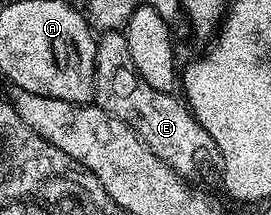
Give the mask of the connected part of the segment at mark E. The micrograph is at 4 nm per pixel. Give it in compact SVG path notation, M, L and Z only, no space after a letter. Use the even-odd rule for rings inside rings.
M105 31L96 38L97 50L95 51L95 103L107 115L115 115L115 119L123 119L135 131L141 142L147 146L151 152L163 163L167 163L170 168L184 179L192 179L201 173L201 164L205 157L214 156L217 153L217 145L211 139L209 132L198 123L186 102L178 99L172 93L155 91L143 80L143 75L135 71L135 63L131 63L131 50L127 47L127 39L124 32Z

